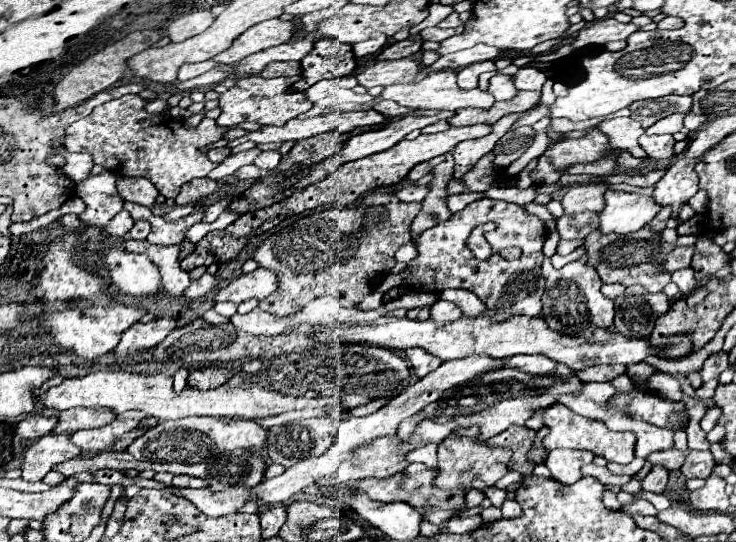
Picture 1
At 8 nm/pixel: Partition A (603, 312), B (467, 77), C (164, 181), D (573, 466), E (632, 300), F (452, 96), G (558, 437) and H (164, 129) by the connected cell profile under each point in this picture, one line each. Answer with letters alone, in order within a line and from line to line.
A
B
C H
D
E
F
G

